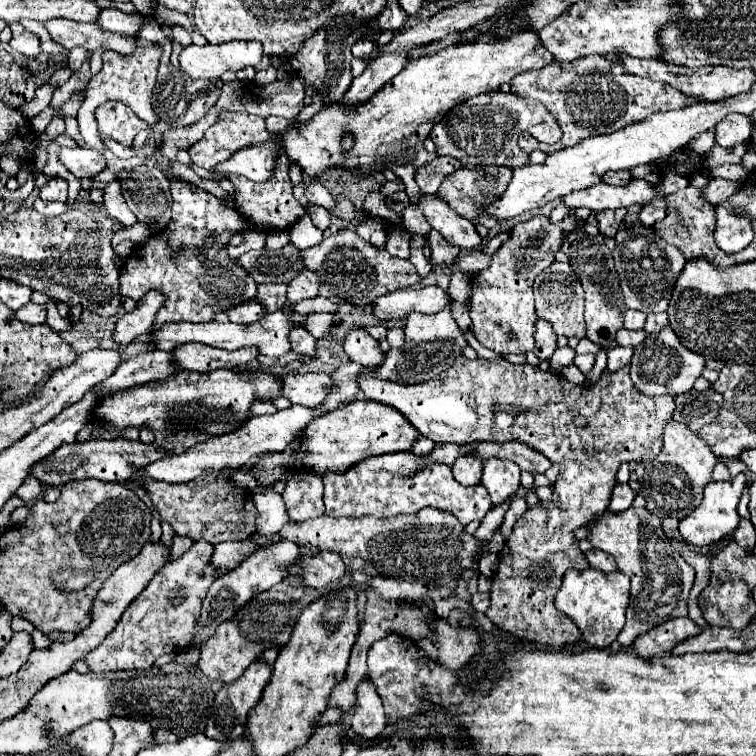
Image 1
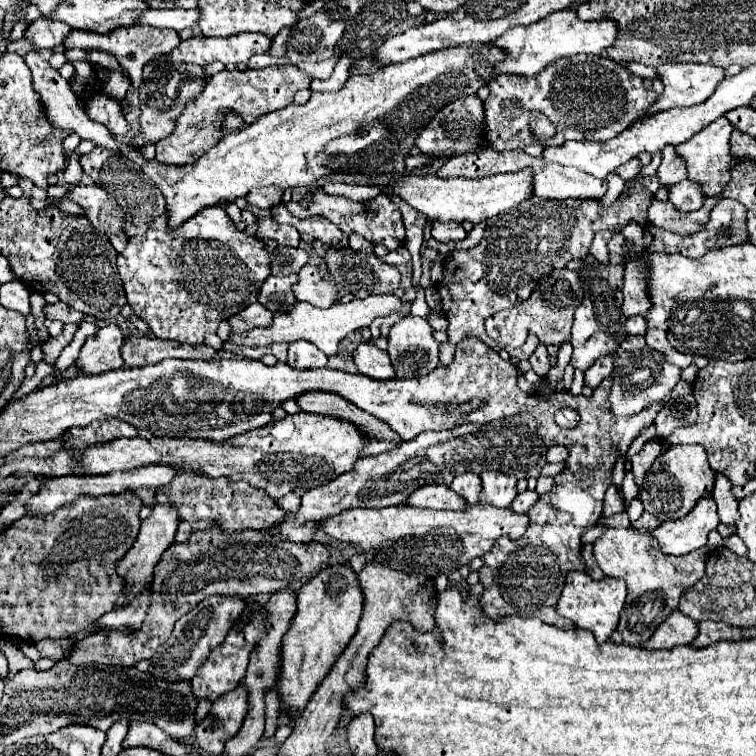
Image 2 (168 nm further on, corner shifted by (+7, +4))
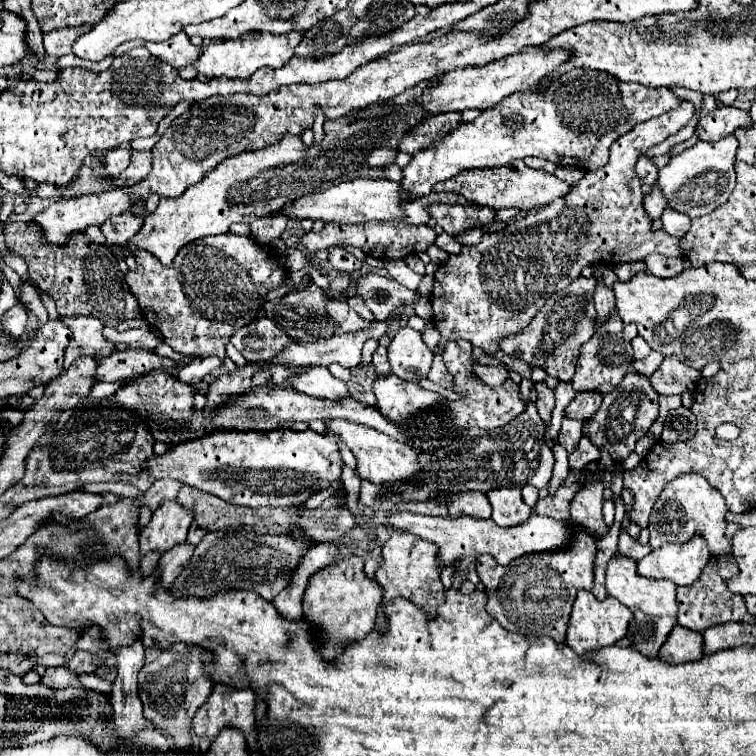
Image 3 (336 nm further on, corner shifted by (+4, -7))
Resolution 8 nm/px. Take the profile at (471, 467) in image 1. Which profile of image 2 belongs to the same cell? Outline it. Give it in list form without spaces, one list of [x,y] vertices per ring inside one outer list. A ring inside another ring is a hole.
[[[465,472],[461,476],[457,476],[449,488],[453,492],[457,492],[463,500],[467,500],[467,504],[475,504],[479,500],[479,494],[481,494],[481,478],[473,472]]]

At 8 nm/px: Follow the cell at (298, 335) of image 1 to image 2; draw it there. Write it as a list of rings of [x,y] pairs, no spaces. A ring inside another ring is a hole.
[[[301,340],[289,344],[289,358],[287,364],[297,370],[313,370],[313,368],[325,368],[327,356],[321,354],[313,344]]]

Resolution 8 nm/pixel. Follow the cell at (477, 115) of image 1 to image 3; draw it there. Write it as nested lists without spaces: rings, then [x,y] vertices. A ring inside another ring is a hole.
[[[458,111],[434,115],[434,117],[426,119],[424,123],[420,123],[420,127],[412,129],[412,133],[408,133],[404,137],[404,143],[400,143],[400,151],[414,155],[420,149],[430,147],[432,143],[438,143],[440,139],[444,139],[444,135],[452,133],[460,125],[462,125],[462,113],[458,113]]]

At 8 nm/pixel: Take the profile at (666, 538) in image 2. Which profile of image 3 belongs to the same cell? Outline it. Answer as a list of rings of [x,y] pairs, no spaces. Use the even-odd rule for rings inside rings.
[[[694,535],[686,543],[666,543],[650,551],[638,561],[638,573],[652,579],[672,579],[676,585],[692,585],[708,561],[706,539]]]

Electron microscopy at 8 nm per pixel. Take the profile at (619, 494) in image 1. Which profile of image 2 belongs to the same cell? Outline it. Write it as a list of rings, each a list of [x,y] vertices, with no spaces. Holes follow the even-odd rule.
[[[611,484],[607,488],[607,494],[605,494],[605,504],[603,504],[603,516],[613,516],[617,512],[621,512],[625,508],[625,500],[623,500],[623,494],[617,490],[615,484]]]

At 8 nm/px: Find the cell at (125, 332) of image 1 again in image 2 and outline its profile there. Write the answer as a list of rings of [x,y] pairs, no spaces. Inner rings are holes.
[[[117,324],[99,328],[93,336],[89,336],[79,352],[79,358],[75,360],[77,368],[81,368],[81,374],[101,374],[121,368],[123,362],[119,350],[123,338],[125,336]]]

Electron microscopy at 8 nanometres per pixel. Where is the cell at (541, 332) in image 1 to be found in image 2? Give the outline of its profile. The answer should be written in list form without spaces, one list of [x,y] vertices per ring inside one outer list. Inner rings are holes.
[[[539,344],[539,348],[535,350],[535,354],[529,358],[529,362],[531,362],[531,370],[539,376],[539,378],[545,378],[547,376],[547,372],[549,372],[549,354],[547,354],[547,350],[545,350],[545,346],[543,344]]]

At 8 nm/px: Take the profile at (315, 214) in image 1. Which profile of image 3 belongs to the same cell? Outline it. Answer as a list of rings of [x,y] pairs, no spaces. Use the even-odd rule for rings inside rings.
[[[332,245],[328,247],[328,261],[334,269],[338,271],[346,271],[346,273],[354,273],[360,269],[360,261],[350,253],[346,251],[344,247],[340,245]]]

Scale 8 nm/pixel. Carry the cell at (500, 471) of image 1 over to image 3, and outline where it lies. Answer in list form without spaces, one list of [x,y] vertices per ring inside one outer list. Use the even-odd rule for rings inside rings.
[[[494,489],[486,493],[492,505],[492,521],[500,527],[524,523],[530,517],[530,507],[522,501],[520,489]]]

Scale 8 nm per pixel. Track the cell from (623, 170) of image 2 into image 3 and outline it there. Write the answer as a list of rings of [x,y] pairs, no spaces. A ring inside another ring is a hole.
[[[640,157],[636,163],[636,175],[642,183],[654,185],[658,179],[658,167],[648,159],[648,157]]]

